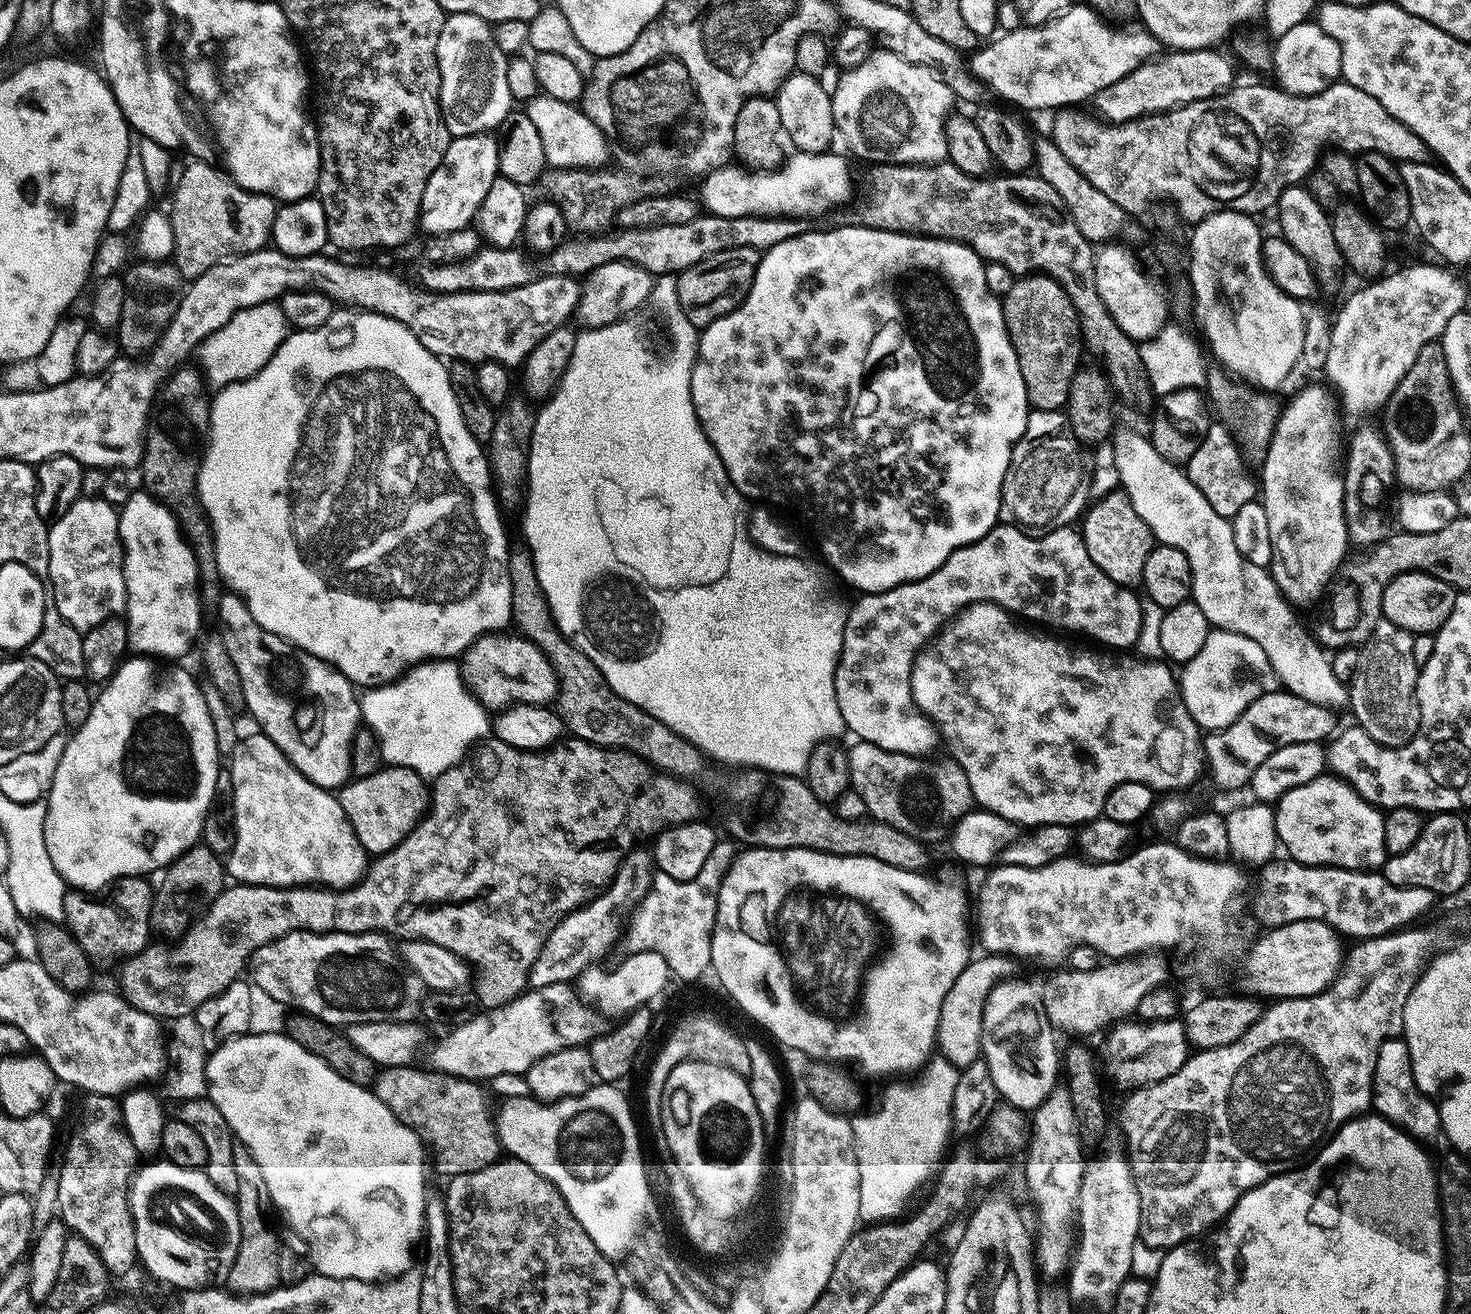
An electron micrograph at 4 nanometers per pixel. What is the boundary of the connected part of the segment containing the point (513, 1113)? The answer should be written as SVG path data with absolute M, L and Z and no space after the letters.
M529 1094L522 1097L506 1097L499 1101L500 1109L495 1109L494 1123L496 1137L500 1140L501 1149L511 1159L526 1162L526 1166L538 1174L548 1178L552 1184L555 1180L570 1180L568 1172L564 1171L556 1157L556 1128L562 1128L560 1124L568 1128L564 1122L564 1116L569 1116L573 1108L571 1101L541 1102L535 1096Z

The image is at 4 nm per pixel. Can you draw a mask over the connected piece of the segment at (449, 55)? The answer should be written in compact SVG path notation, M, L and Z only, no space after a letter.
M454 12L444 17L442 34L438 34L438 103L449 137L491 133L513 111L514 101L506 82L509 57L494 42L493 25L474 14Z

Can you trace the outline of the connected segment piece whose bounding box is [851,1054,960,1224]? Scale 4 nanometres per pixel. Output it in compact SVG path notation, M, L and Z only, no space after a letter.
M939 1054L929 1057L916 1079L910 1084L896 1084L884 1096L880 1111L874 1114L866 1112L855 1115L852 1121L854 1134L854 1152L859 1170L859 1216L868 1224L893 1219L904 1206L904 1200L924 1181L932 1164L939 1158L944 1146L951 1137L951 1106L955 1087L960 1076L950 1061Z

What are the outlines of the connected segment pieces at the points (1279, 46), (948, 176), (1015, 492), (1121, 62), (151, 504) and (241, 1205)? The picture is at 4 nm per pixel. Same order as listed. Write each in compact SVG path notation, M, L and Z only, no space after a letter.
M1305 22L1286 30L1276 41L1276 49L1271 49L1271 71L1276 71L1275 83L1292 96L1316 96L1333 82L1341 79L1342 54L1338 42L1322 30L1319 23Z
M947 162L877 164L871 170L872 205L865 210L863 220L867 227L880 228L884 232L906 232L909 236L934 236L938 240L956 240L977 252L981 260L987 263L1002 262L1002 266L1006 266L1006 270L1010 270L1018 278L1029 274L1043 274L1057 280L1078 314L1080 338L1087 355L1089 352L1092 356L1101 356L1104 359L1102 372L1113 393L1136 408L1153 407L1154 393L1148 382L1148 372L1142 366L1137 341L1128 337L1118 326L1118 322L1110 318L1106 302L1102 302L1102 297L1098 295L1098 282L1094 282L1094 245L1085 238L1082 230L1078 230L1078 226L1074 226L1074 218L1070 218L1066 202L1058 198L1058 190L1054 190L1050 182L1035 174L971 176Z
M1033 411L1024 436L1012 446L1010 466L1002 482L1000 520L1025 530L1048 530L1063 525L1071 512L1079 513L1080 495L1086 492L1086 468L1084 472L1080 451L1081 445L1069 434L1063 411Z
M1074 4L1045 24L1005 31L1004 36L973 53L970 70L1000 97L1024 110L1062 110L1095 99L1102 89L1159 51L1159 41L1146 30L1128 31L1132 30L1108 24L1088 5Z
M139 491L125 502L124 508L119 509L128 595L128 647L144 658L165 656L172 660L175 656L186 655L200 632L200 575L192 548L181 534L172 511L147 491Z
M237 1142L234 1146L234 1166L238 1174L238 1190L234 1197L240 1223L240 1245L237 1257L230 1267L226 1281L227 1291L237 1296L246 1297L262 1295L281 1287L280 1249L282 1241L276 1237L272 1224L268 1221L270 1201L266 1190L266 1178L262 1178L262 1170L254 1162L250 1150L245 1144Z

